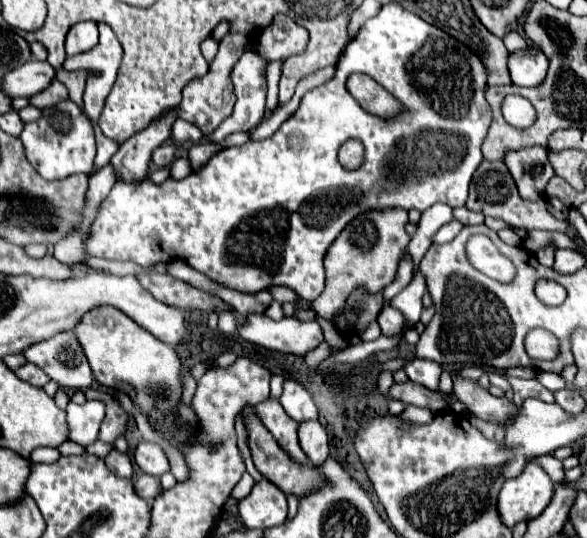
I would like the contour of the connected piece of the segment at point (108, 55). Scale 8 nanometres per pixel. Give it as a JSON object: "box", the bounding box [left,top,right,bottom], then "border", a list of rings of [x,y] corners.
{"box":[63,24,121,122],"border":[[[98,24],[99,42],[89,52],[81,52],[73,58],[67,58],[63,68],[65,70],[87,70],[87,86],[85,86],[85,108],[87,114],[97,122],[99,112],[103,110],[107,92],[115,82],[119,60],[121,60],[121,45],[107,24]]]}

